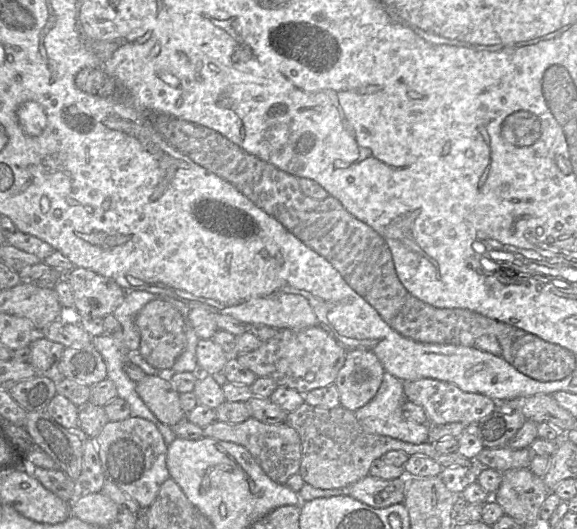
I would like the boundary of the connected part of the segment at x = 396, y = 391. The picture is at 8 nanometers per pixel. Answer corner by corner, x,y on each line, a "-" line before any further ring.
385,371
382,383
374,398
354,411
354,414
361,426
369,433
388,436
412,444
428,442
430,425
417,424
406,419
402,414
402,406
405,402
403,382

